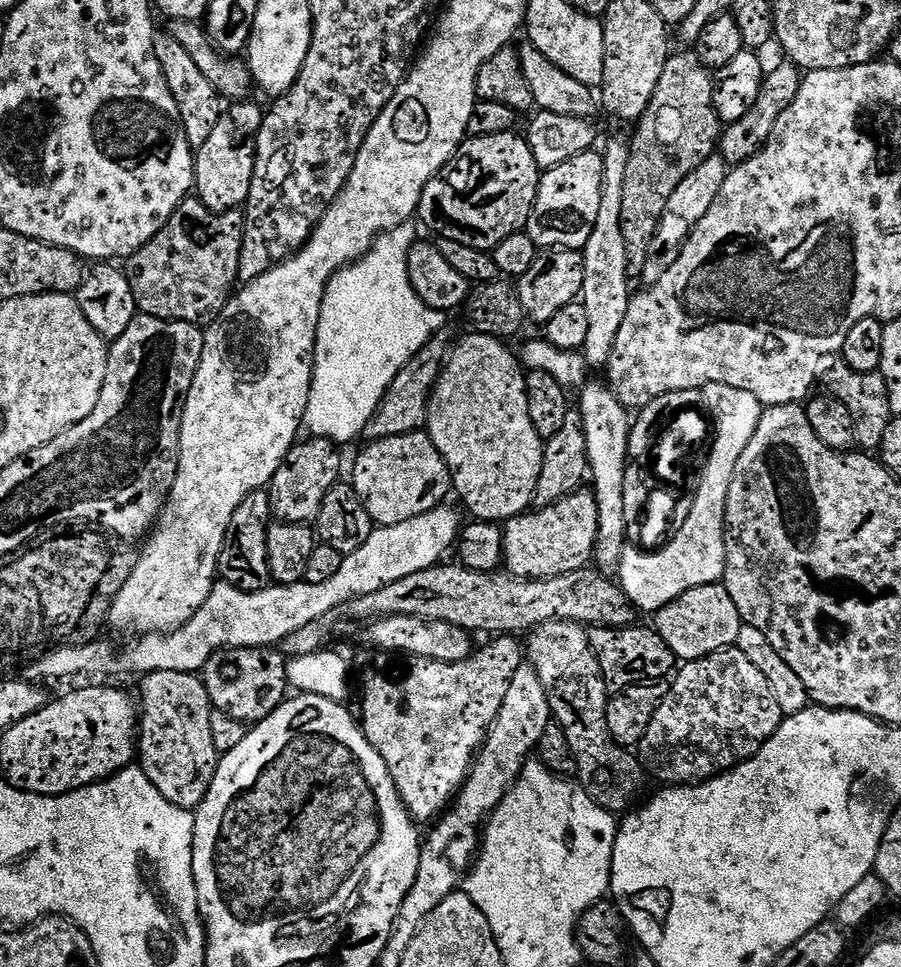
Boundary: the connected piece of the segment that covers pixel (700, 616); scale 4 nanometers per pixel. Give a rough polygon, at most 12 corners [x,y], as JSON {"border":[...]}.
{"border":[[719,583],[686,590],[655,613],[680,662],[717,655],[742,621]]}

